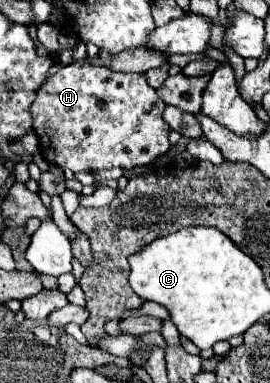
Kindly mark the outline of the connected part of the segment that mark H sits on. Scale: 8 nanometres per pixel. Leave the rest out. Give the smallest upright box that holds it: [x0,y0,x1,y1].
[31,59,169,171]

